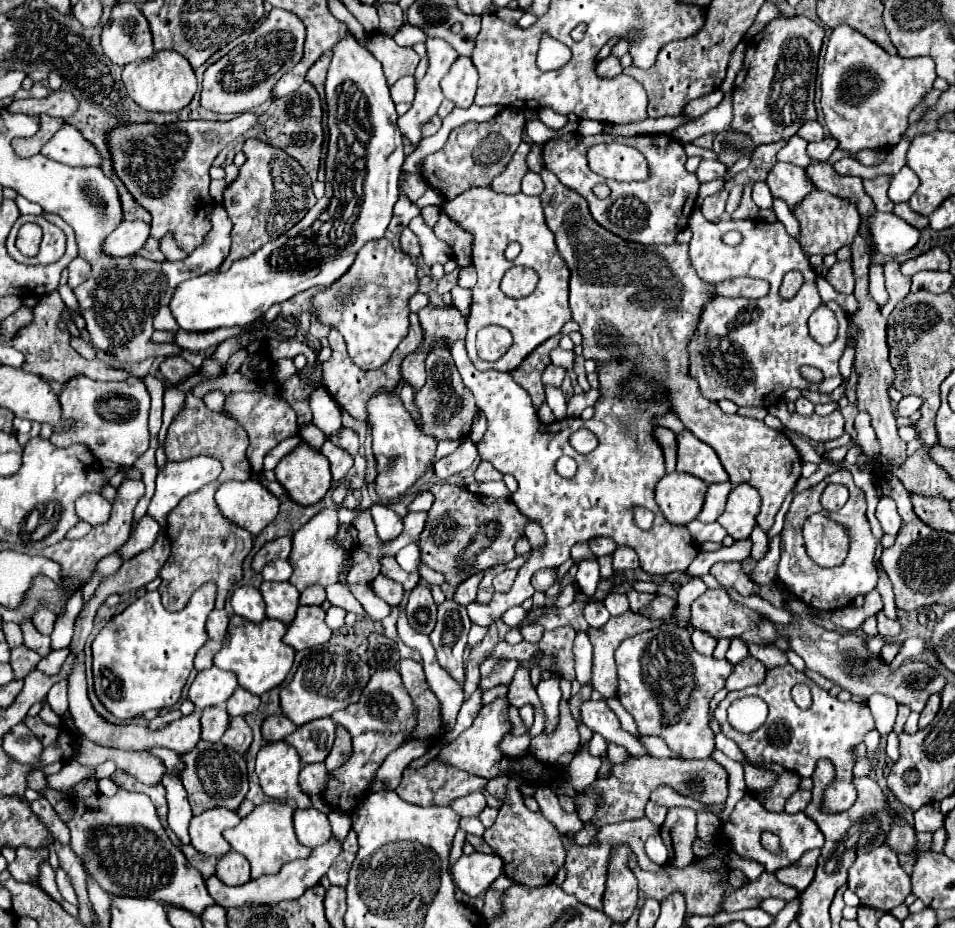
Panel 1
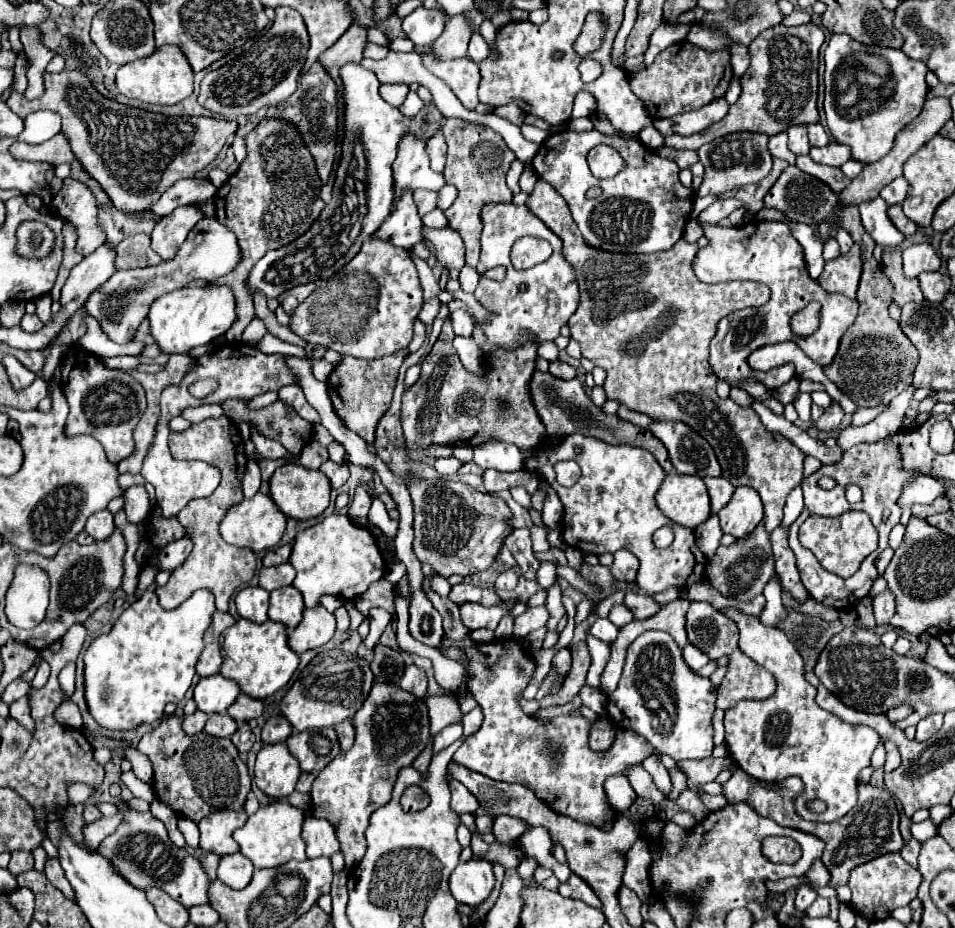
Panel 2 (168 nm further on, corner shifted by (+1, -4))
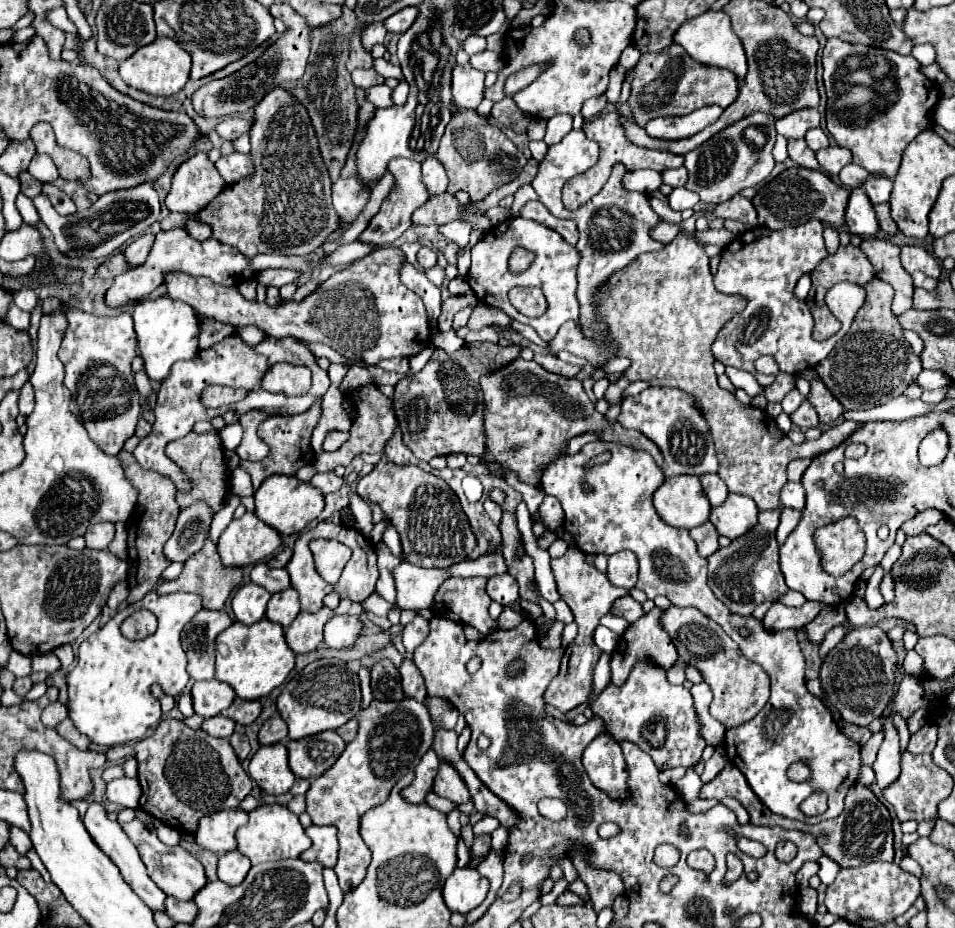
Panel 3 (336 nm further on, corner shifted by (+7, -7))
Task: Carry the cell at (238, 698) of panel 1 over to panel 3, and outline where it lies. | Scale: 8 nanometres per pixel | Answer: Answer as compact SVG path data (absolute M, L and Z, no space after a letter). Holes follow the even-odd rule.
M235 698L233 704L221 712L223 716L235 720L237 724L243 724L243 726L249 726L259 714L261 714L261 704L257 700L249 702L249 700L241 700L241 698Z

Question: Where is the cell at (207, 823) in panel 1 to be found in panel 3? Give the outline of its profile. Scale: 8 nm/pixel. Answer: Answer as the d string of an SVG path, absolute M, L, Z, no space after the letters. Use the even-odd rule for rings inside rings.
M241 808L221 810L211 816L203 816L199 820L199 828L195 832L195 842L201 848L207 848L215 854L227 854L237 848L235 830L247 822L247 812ZM217 848L217 850L213 850Z

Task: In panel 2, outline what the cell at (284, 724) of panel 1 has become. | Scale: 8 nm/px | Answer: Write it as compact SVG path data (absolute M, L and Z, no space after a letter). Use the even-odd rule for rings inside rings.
M283 715L271 717L265 725L263 725L263 733L261 739L263 743L283 743L291 736L293 727Z

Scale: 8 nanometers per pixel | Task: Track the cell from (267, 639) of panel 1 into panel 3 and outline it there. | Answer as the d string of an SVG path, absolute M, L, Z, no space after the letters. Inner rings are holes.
M263 618L253 626L233 622L227 630L217 636L217 670L215 680L229 684L235 694L243 700L259 700L273 688L281 686L295 666L295 654L285 642L285 632L279 624Z

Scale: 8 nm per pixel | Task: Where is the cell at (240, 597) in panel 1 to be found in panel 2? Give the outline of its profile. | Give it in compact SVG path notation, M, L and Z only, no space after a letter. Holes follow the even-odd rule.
M249 585L237 593L235 605L243 619L249 619L253 623L265 623L269 609L269 591L257 585Z

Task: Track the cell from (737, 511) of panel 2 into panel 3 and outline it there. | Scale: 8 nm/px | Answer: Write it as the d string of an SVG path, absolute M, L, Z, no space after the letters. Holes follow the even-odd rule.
M729 494L727 500L711 510L711 522L721 536L735 540L747 534L757 524L757 504L749 496Z

